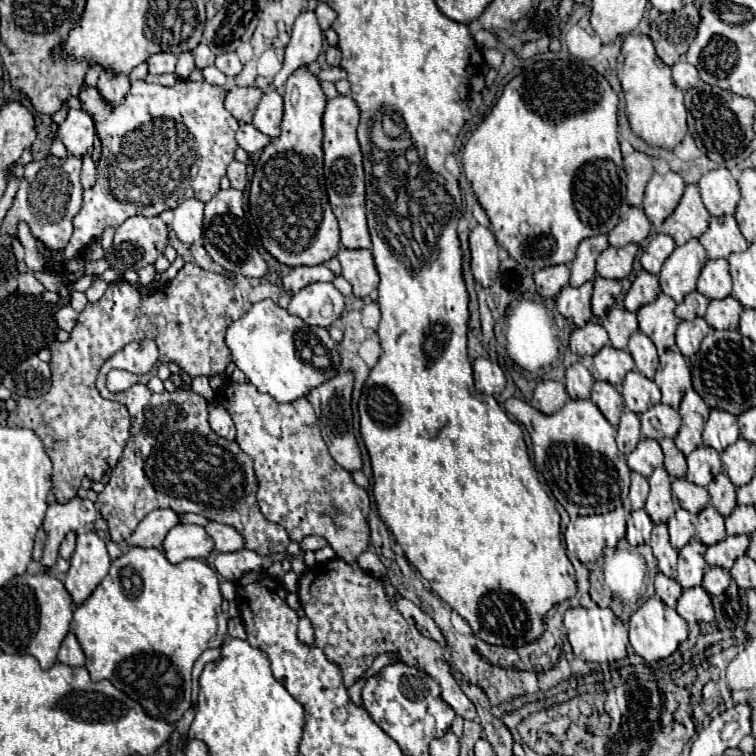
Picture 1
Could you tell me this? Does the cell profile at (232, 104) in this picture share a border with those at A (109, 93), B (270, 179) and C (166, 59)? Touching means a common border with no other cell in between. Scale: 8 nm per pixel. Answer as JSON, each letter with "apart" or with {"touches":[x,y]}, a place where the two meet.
{"A":"apart","B":"apart","C":"apart"}

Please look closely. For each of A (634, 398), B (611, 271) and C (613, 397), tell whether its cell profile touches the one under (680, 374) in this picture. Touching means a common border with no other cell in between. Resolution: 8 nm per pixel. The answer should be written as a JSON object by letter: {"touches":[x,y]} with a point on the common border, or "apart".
{"A":{"touches":[659,389]},"B":"apart","C":"apart"}

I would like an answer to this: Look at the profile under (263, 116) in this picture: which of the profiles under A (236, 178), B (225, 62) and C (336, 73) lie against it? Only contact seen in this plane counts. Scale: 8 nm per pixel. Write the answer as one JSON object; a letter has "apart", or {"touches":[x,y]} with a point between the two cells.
{"A":"apart","B":"apart","C":"apart"}

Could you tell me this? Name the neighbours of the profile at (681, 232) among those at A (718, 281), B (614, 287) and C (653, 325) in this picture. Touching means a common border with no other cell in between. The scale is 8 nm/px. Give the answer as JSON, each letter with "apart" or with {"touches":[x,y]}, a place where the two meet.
{"A":"apart","B":"apart","C":"apart"}

